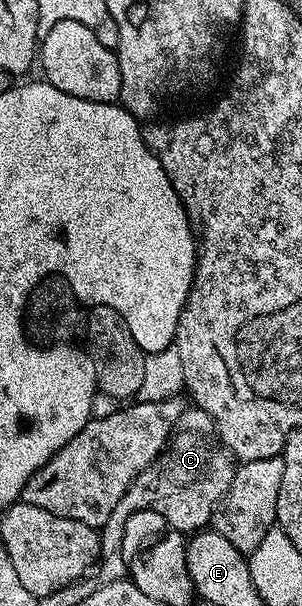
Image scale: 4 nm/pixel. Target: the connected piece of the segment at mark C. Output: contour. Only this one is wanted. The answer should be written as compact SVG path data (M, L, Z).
M187 408L183 412L183 416L179 416L179 420L169 436L169 443L162 450L161 455L143 472L139 472L135 476L135 480L127 488L123 500L119 500L119 504L115 504L115 512L111 512L107 524L100 527L101 557L95 570L95 574L101 577L99 579L100 585L106 586L112 582L123 582L129 578L129 562L123 556L123 532L131 515L140 510L154 510L162 514L166 522L179 531L200 531L212 523L213 513L217 511L222 496L231 488L234 469L235 459L221 445L221 438L217 435L217 429L211 416L207 416L207 412L196 408Z

